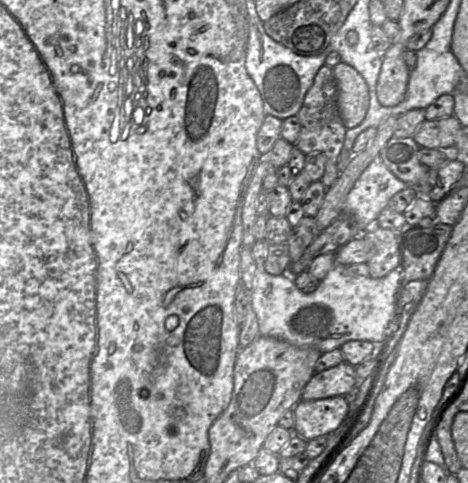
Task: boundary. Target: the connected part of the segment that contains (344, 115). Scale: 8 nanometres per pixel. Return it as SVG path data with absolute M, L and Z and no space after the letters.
M340 61L332 68L337 85L337 101L343 125L349 129L358 126L366 116L370 96L366 81L352 66Z

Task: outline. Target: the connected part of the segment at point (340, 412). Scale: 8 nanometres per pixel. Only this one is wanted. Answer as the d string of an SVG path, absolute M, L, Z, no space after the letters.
M343 396L318 400L300 400L293 408L293 434L306 441L335 431L348 413L348 403Z

